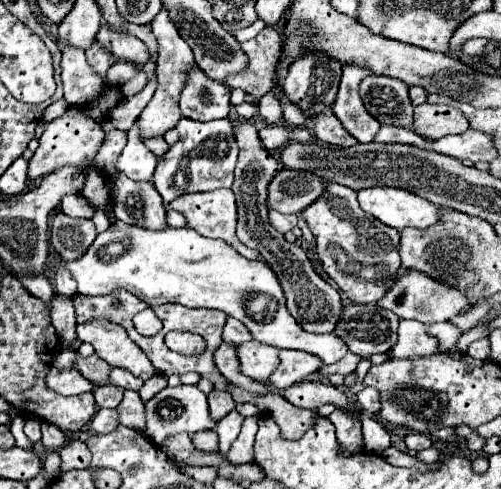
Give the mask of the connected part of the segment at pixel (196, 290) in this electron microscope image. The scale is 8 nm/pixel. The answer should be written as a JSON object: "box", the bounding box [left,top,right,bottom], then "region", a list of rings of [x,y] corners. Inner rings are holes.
{"box":[60,220,349,364],"region":[[[118,220],[96,236],[86,254],[70,262],[60,260],[60,264],[68,268],[78,282],[78,292],[86,296],[102,296],[116,288],[124,288],[152,306],[176,302],[188,308],[216,308],[244,322],[258,342],[276,348],[304,350],[320,356],[324,364],[340,362],[349,351],[334,332],[308,334],[298,326],[290,310],[286,310],[286,296],[278,276],[270,272],[270,266],[266,266],[264,260],[246,260],[226,242],[204,238],[192,228],[152,232]],[[114,242],[124,246],[124,252],[118,256],[108,252],[108,246]]]}

